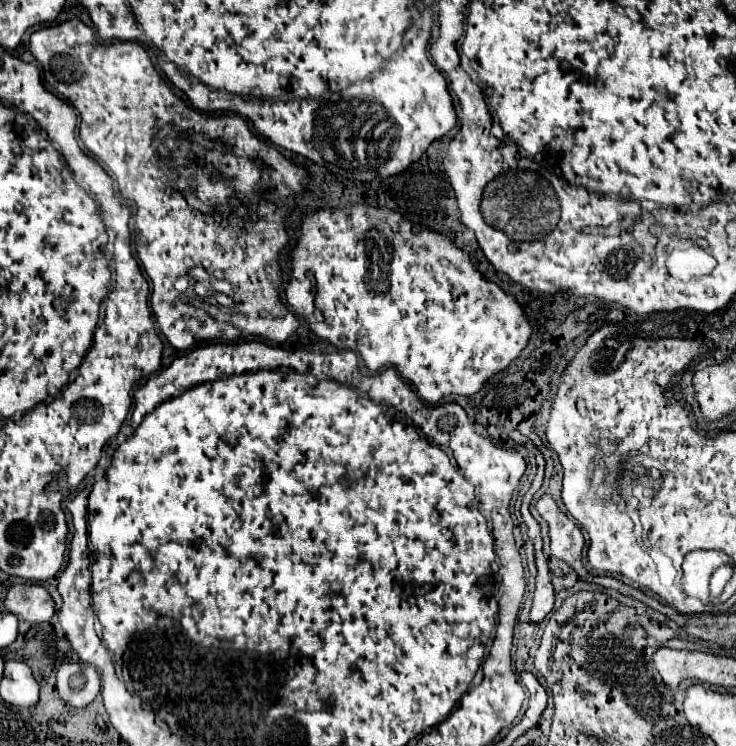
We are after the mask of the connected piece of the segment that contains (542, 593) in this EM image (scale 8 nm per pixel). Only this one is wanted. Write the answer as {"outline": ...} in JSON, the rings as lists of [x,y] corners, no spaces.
{"outline":[[[538,570],[536,590],[534,590],[532,608],[530,608],[530,620],[542,622],[552,608],[554,608],[554,588],[550,580],[550,570]]]}

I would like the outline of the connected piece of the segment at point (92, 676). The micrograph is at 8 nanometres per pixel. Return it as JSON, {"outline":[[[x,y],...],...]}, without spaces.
{"outline":[[[62,664],[58,668],[58,694],[64,702],[82,708],[100,692],[100,678],[92,666]]]}

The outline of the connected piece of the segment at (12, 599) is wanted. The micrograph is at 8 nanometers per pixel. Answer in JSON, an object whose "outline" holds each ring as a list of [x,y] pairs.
{"outline":[[[38,582],[14,584],[6,594],[4,608],[32,624],[48,622],[54,616],[54,600]]]}

